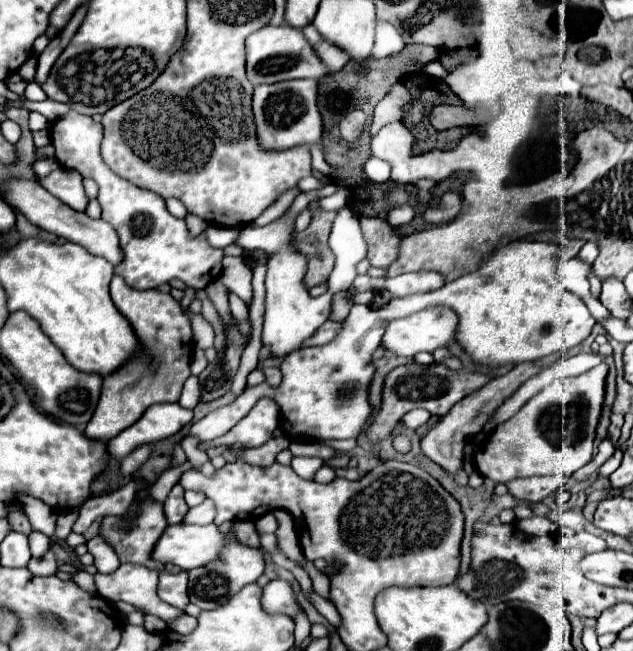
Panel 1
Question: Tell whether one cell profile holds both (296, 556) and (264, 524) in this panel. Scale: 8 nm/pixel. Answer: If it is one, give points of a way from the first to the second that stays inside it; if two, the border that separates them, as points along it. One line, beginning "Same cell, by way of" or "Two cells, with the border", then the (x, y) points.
Two cells, with the border (271, 513), (273, 514), (273, 516), (275, 516), (279, 523), (279, 527), (274, 533)

